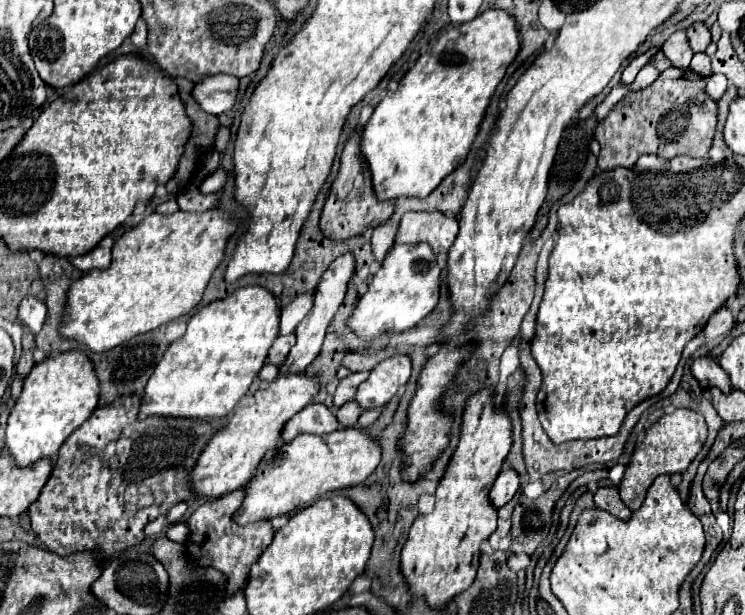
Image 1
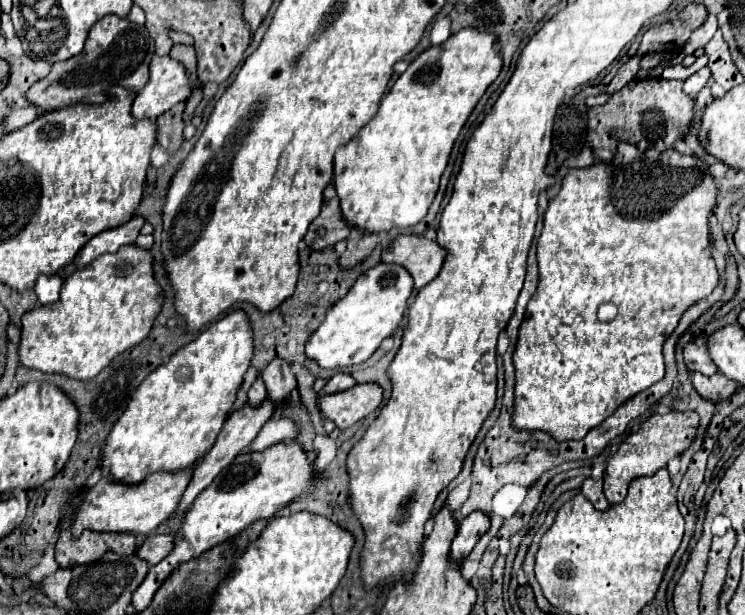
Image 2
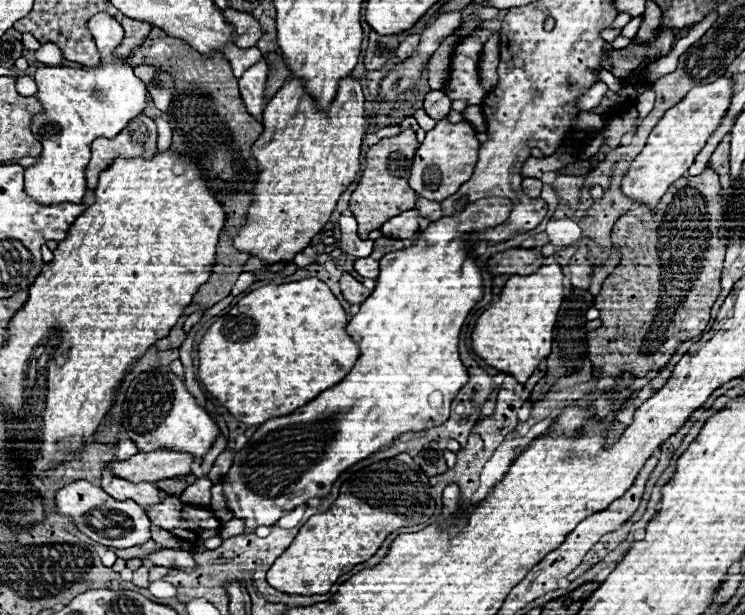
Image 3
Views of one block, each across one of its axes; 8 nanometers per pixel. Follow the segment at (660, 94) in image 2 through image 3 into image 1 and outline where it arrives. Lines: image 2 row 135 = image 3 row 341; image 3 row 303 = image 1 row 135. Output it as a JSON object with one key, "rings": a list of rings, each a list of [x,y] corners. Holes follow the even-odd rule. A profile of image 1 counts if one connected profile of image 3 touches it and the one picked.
{"rings":[[[668,68],[658,76],[654,84],[640,92],[632,92],[626,98],[622,98],[610,112],[608,116],[596,126],[596,140],[600,142],[600,156],[598,156],[598,166],[602,170],[612,170],[612,168],[632,168],[642,154],[656,154],[660,158],[674,158],[678,154],[686,156],[706,156],[712,138],[716,132],[716,122],[718,122],[718,104],[706,94],[706,78],[692,72],[692,70],[680,70],[680,68]]]}

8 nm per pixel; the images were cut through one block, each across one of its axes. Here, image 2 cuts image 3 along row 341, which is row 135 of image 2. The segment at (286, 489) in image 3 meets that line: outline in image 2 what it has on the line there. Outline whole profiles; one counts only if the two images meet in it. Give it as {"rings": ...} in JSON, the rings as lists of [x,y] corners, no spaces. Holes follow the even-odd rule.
{"rings":[[[464,28],[452,34],[444,44],[424,50],[416,60],[410,62],[408,70],[380,100],[376,116],[364,124],[364,128],[360,128],[360,132],[356,132],[348,144],[336,150],[334,182],[342,216],[348,220],[348,224],[354,224],[354,228],[366,232],[382,232],[394,226],[414,226],[426,216],[438,192],[438,182],[448,164],[456,138],[486,88],[498,78],[500,68],[502,58],[496,50],[496,36],[490,32],[476,32],[476,28]]]}

